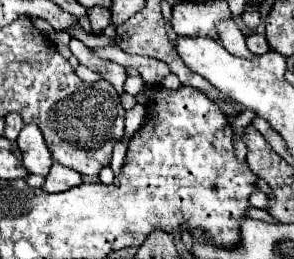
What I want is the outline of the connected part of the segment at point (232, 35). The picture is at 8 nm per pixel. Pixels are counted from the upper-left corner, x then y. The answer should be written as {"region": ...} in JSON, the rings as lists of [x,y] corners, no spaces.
{"region":[[[231,18],[227,22],[221,22],[217,26],[217,30],[219,30],[219,36],[221,36],[221,44],[225,46],[227,52],[231,52],[233,56],[239,56],[239,58],[251,58],[251,60],[257,58],[255,54],[251,54],[247,50],[245,36],[243,36],[243,32],[239,30],[239,26]]]}

